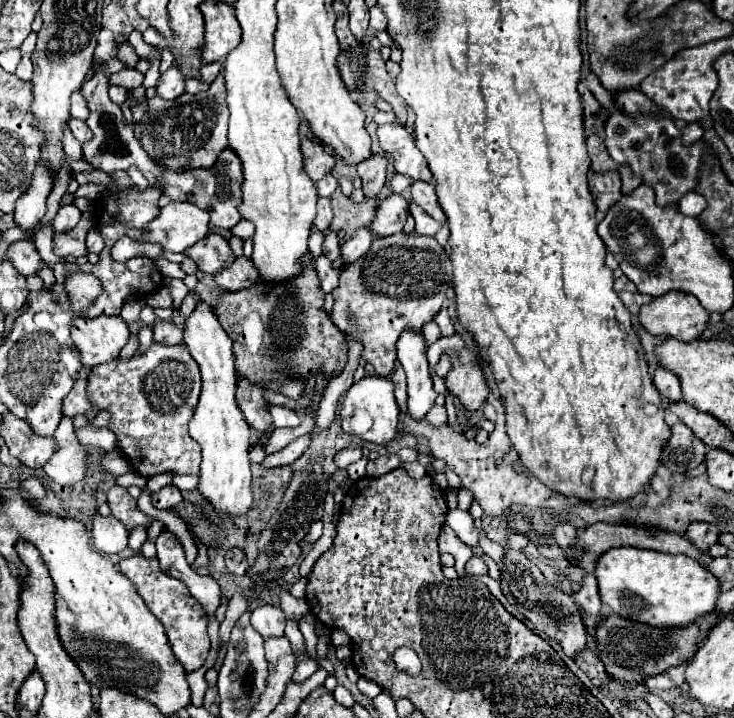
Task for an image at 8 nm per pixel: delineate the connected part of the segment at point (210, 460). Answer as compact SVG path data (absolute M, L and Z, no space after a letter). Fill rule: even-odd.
M200 303L194 313L186 319L184 343L188 345L190 355L200 367L202 391L198 407L190 419L190 435L202 447L200 463L200 483L198 491L218 509L218 517L236 517L250 509L252 491L250 491L250 425L246 423L238 401L236 401L236 383L238 373L234 365L234 349L230 335L218 323L212 305Z

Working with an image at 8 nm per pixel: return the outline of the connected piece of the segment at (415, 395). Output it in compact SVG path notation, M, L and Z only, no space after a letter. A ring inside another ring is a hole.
M412 327L402 331L398 339L398 361L408 377L408 411L414 419L422 419L436 399L426 351L428 345L422 331L414 331Z

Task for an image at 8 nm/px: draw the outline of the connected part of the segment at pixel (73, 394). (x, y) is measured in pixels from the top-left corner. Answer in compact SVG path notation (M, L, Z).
M82 367L82 369L80 369L80 375L78 375L74 387L72 387L72 391L64 397L64 405L62 405L62 415L64 415L64 417L70 417L70 419L72 419L72 417L76 417L78 413L86 415L88 411L94 409L92 401L88 399L88 391L86 391L90 371L92 371L90 367Z

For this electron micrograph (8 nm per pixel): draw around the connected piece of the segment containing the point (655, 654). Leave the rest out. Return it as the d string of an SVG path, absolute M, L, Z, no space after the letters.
M712 611L710 615L702 617L696 625L690 625L678 631L658 631L654 627L646 627L630 619L622 619L620 615L612 613L596 629L600 661L604 663L606 671L622 683L622 687L628 687L630 683L640 683L648 675L664 673L668 667L674 667L692 659L698 647L702 645L702 641L708 637L708 631L716 625L716 621L718 621L718 615L716 611Z

